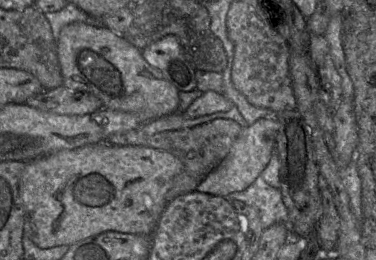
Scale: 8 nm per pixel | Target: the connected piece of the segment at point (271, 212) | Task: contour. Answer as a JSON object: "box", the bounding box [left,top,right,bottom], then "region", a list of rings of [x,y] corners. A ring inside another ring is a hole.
{"box":[227,176,289,230],"region":[[[258,176],[246,189],[231,193],[227,198],[230,201],[240,201],[256,208],[264,230],[275,223],[289,225],[288,211],[280,189],[267,184],[261,176]]]}

